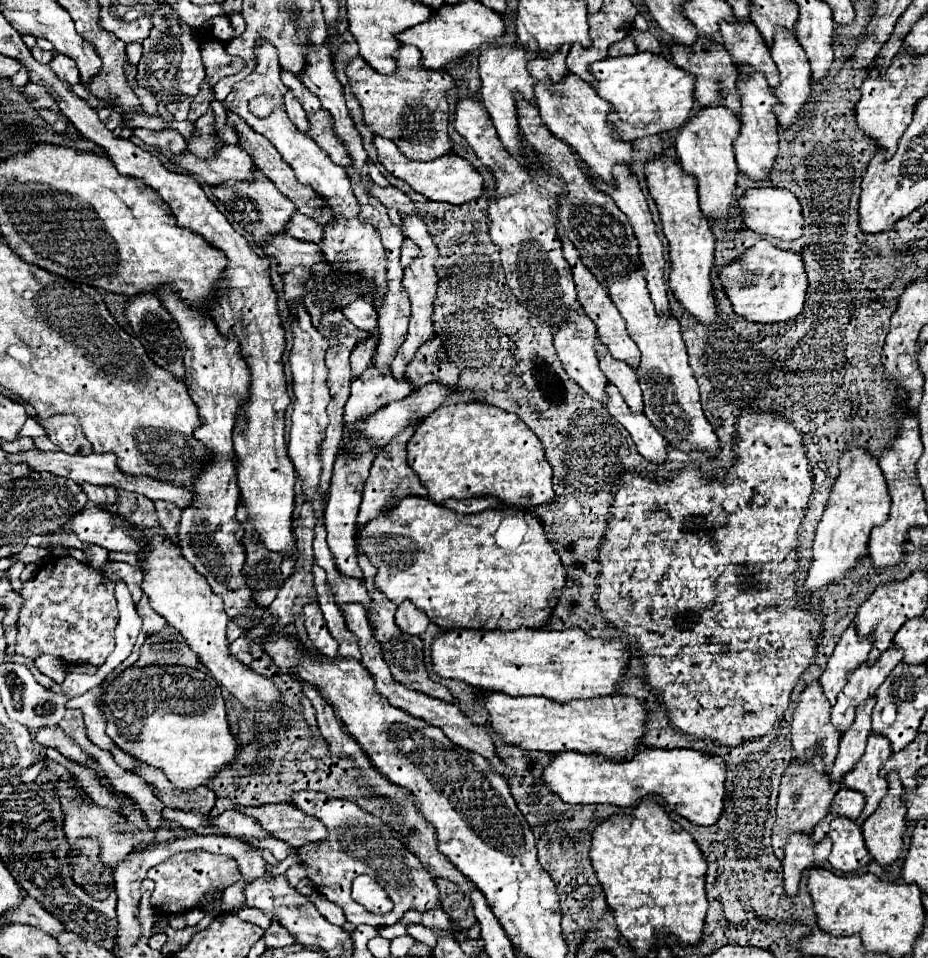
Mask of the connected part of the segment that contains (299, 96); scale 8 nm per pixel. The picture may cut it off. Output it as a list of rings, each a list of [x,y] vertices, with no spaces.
[[[282,70],[282,82],[284,82],[286,88],[290,88],[294,92],[296,100],[302,104],[302,108],[306,112],[316,112],[320,108],[320,100],[296,76],[290,76],[290,72]]]

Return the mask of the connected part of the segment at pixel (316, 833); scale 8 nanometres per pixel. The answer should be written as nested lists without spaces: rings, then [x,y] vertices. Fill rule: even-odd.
[[[218,798],[216,806],[210,810],[208,816],[218,816],[218,812],[226,810],[238,810],[246,816],[252,816],[264,832],[270,836],[288,842],[292,848],[298,848],[306,842],[318,842],[326,838],[326,828],[312,816],[306,816],[304,812],[296,810],[290,804],[264,804],[256,808],[242,808],[226,798]]]

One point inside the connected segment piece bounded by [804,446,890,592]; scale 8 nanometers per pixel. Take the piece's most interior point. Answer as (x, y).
(859, 500)

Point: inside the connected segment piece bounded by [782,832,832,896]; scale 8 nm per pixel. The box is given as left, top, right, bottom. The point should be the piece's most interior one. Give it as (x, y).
(800, 852)

